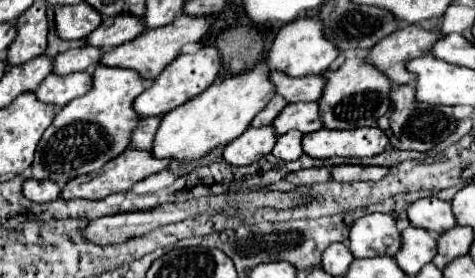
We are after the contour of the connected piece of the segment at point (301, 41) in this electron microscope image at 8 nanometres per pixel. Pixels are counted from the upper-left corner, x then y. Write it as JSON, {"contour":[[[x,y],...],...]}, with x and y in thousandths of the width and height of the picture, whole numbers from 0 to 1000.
{"contour":[[[627,65],[602,94],[594,94],[560,194],[560,230],[568,252],[589,252],[606,273],[657,273],[691,252],[691,237],[707,216],[712,180],[682,137],[678,72],[674,65]]]}

